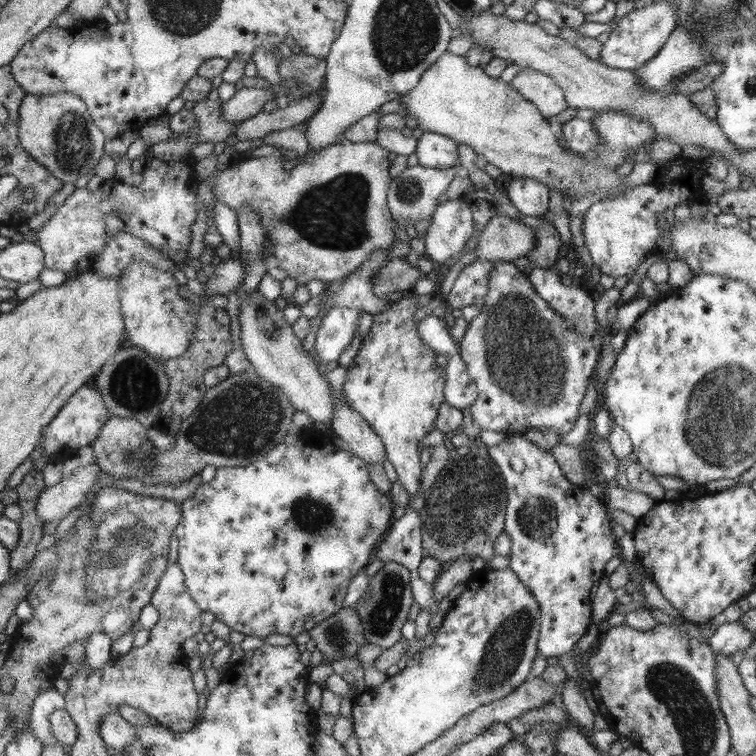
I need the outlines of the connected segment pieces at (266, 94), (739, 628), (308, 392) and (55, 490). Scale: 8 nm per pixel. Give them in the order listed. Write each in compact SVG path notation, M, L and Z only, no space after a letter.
M245 88L238 90L226 102L221 101L221 113L226 120L246 120L263 110L268 100L275 100L274 93L268 89Z
M738 620L718 625L708 642L715 653L729 657L734 652L745 651L753 642L753 635Z
M258 290L248 298L240 299L238 322L240 323L240 350L248 358L258 376L281 388L291 400L296 410L306 412L313 424L331 424L333 410L333 393L321 366L303 348L303 342L294 335L293 329L285 320L283 312L278 310L275 302L266 300Z
M96 462L82 466L72 475L62 478L60 482L52 487L46 487L39 495L37 500L37 515L45 524L49 522L61 521L71 510L82 502L85 502L85 494L96 484L96 478L100 474L101 468Z

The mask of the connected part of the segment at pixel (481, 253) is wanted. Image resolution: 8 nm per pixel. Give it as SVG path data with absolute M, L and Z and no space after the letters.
M506 214L494 215L479 233L475 252L477 260L513 261L526 256L535 247L535 230Z

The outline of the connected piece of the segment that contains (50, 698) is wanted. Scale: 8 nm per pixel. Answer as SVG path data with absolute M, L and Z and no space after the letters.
M51 686L50 688L38 693L36 695L36 698L33 700L32 706L31 706L31 713L29 714L29 720L30 720L30 726L33 728L33 733L38 737L38 740L40 742L43 742L44 745L49 745L52 743L58 743L59 745L62 745L62 748L65 750L65 752L68 752L70 750L70 745L61 744L61 742L57 742L55 738L53 737L52 731L50 730L50 721L49 716L54 712L55 710L62 709L65 706L65 698L63 697L64 693L62 689L56 689L54 686Z

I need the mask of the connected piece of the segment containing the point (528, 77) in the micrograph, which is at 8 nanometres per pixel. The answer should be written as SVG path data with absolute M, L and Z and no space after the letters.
M522 66L509 86L526 100L529 100L542 116L549 118L568 108L564 92L554 83L553 78L528 66Z

